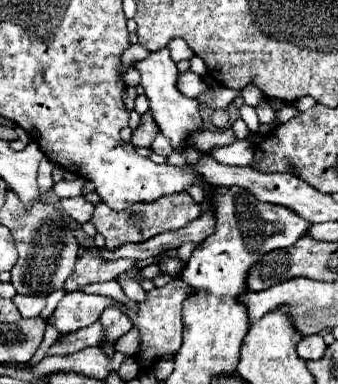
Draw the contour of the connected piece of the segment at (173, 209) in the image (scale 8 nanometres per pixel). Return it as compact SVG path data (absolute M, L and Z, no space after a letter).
M181 191L181 193L159 197L157 201L151 201L151 203L135 203L123 211L111 211L107 203L100 201L95 205L90 221L95 225L97 232L105 237L105 247L113 249L123 243L141 243L163 231L185 227L189 221L197 219L199 215L201 215L199 205L193 201L189 193Z

